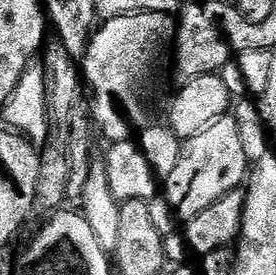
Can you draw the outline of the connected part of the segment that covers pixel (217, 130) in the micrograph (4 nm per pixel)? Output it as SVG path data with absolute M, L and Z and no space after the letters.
M234 116L222 117L214 121L209 128L197 135L186 138L182 142L177 159L177 167L167 176L161 185L161 198L150 202L153 223L157 223L157 231L169 234L175 232L177 226L213 207L221 195L240 188L248 180L249 162L245 148L241 143L241 131L237 127Z

